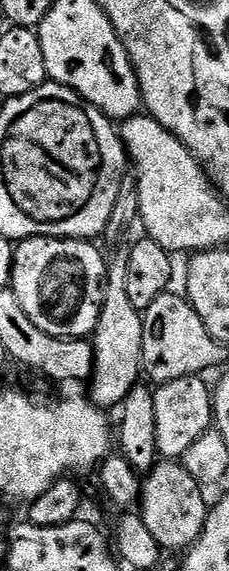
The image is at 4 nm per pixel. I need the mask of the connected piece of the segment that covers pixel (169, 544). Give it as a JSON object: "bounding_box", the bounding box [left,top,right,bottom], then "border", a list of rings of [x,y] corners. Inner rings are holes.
{"bounding_box":[139,461,211,552],"border":[[[161,461],[152,471],[144,476],[141,484],[139,514],[151,536],[166,552],[181,551],[193,546],[198,537],[205,531],[205,518],[209,516],[211,507],[205,504],[202,484],[187,473],[187,469],[179,461]]]}

